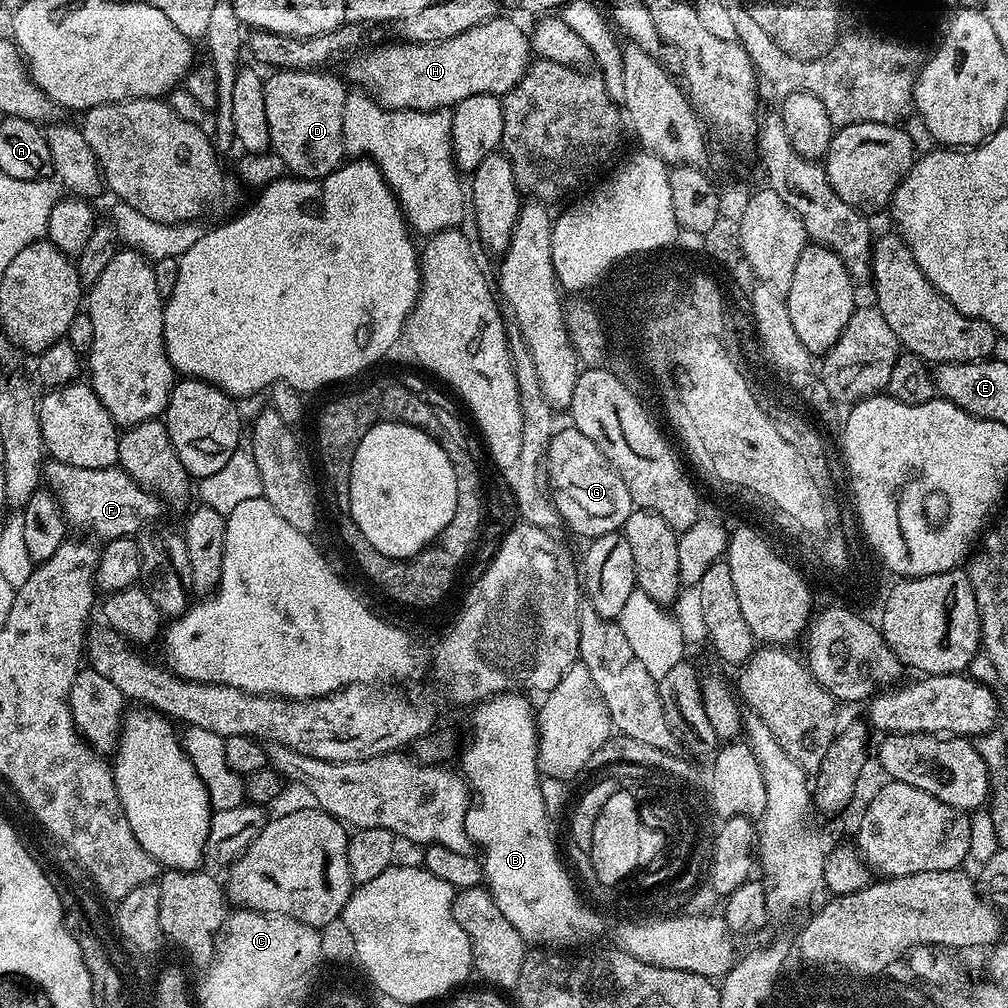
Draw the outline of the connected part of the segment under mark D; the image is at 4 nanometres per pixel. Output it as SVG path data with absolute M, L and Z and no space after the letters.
M276 70L264 81L270 148L282 158L285 169L296 178L320 180L340 167L346 156L343 112L350 92L344 89L343 79L335 80L326 73L324 70Z

